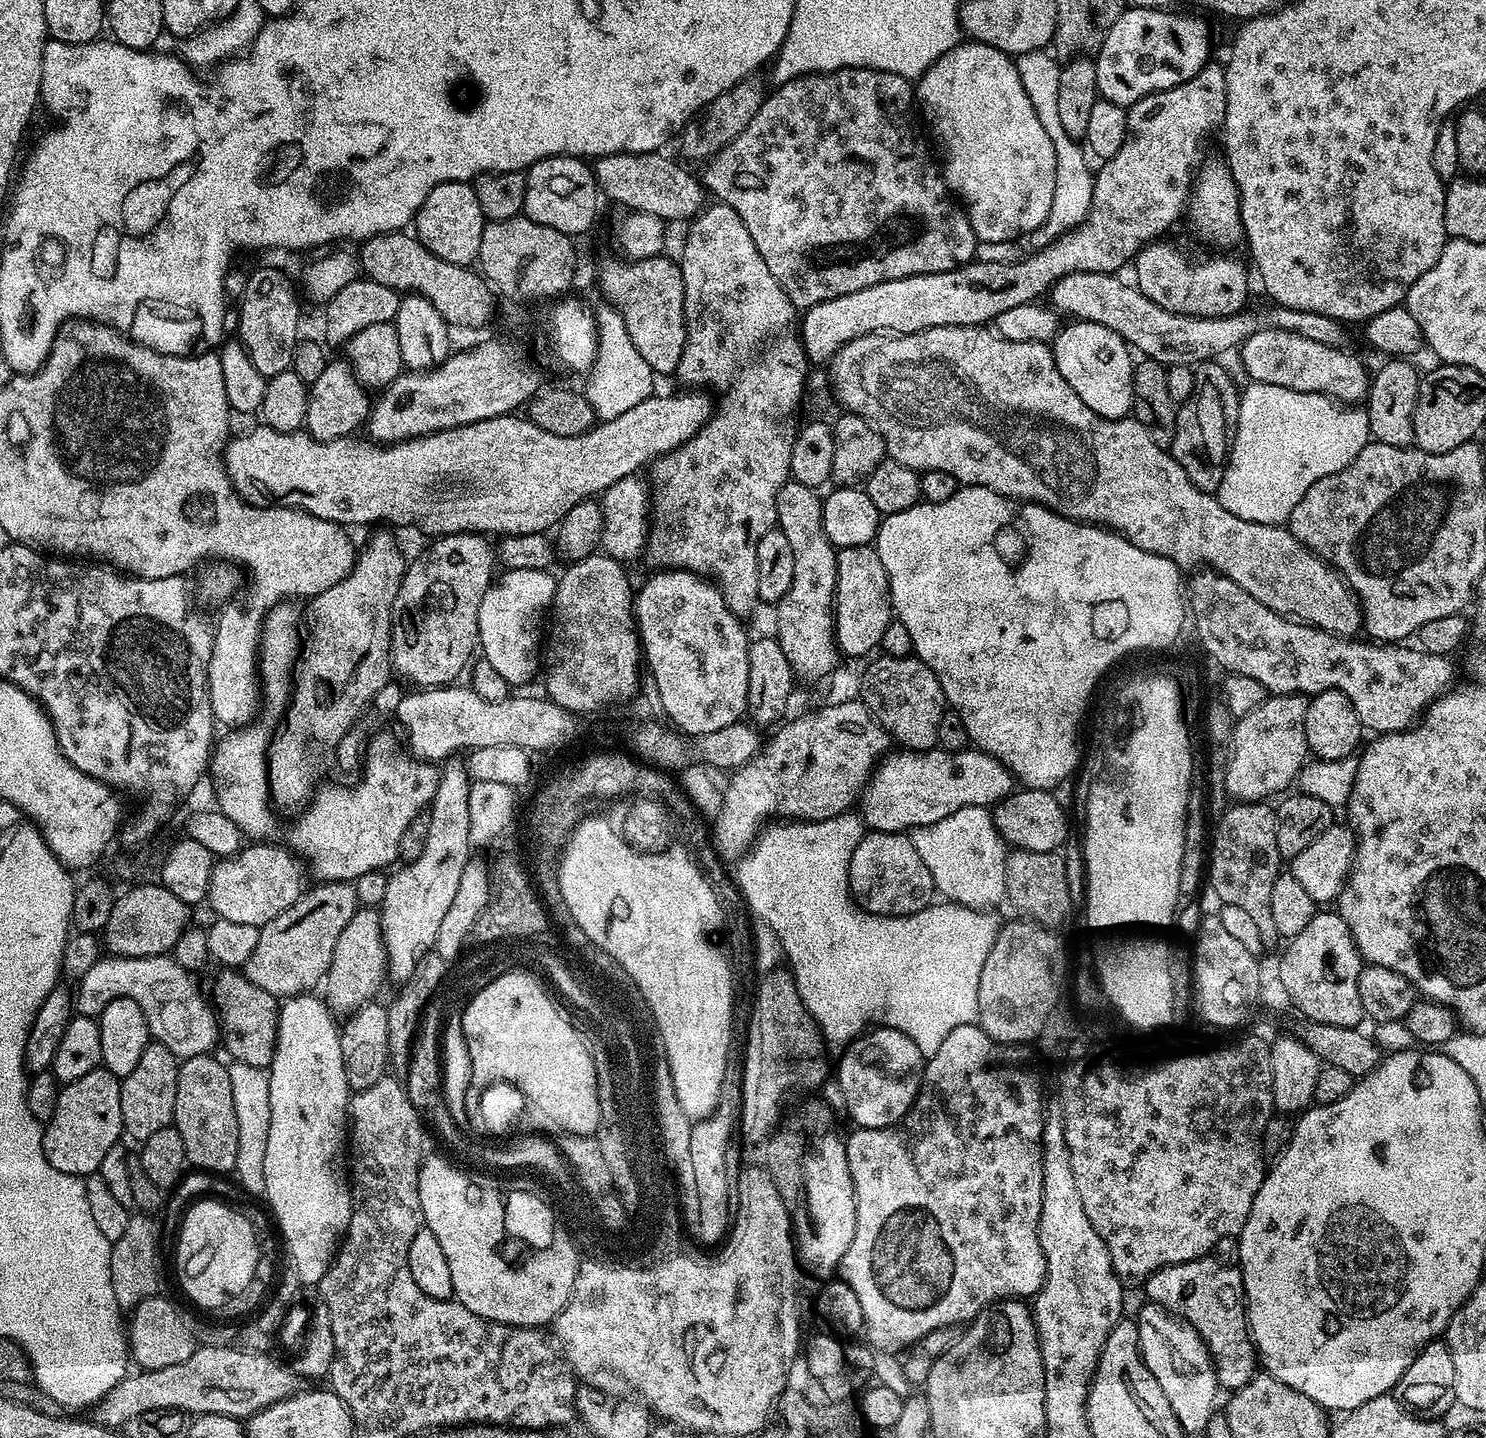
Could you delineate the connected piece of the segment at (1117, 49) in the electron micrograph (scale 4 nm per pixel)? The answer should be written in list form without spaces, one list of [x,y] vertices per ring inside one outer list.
[[[1128,6],[1118,22],[1110,26],[1094,56],[1097,86],[1103,99],[1129,108],[1151,93],[1185,84],[1206,67],[1212,52],[1207,26],[1192,16],[1179,16],[1172,11]]]

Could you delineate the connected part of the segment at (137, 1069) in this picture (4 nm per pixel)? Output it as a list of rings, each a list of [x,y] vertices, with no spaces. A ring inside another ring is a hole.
[[[149,1042],[146,1050],[142,1050],[142,1058],[138,1058],[138,1066],[134,1066],[134,1070],[130,1070],[130,1074],[121,1079],[124,1132],[132,1135],[136,1142],[143,1142],[150,1138],[150,1134],[158,1134],[158,1130],[172,1124],[174,1094],[178,1094],[179,1069],[180,1064],[176,1056],[170,1054],[166,1046]]]

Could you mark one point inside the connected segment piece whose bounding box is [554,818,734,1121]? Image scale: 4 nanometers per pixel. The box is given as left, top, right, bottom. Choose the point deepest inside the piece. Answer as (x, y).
(656, 914)

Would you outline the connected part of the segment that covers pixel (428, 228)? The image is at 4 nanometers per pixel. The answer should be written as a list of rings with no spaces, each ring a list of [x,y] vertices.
[[[462,180],[446,182],[430,190],[426,202],[422,202],[417,210],[414,235],[422,242],[422,246],[426,246],[426,250],[430,250],[448,264],[468,266],[479,257],[485,223],[482,206],[479,205],[478,194],[475,193],[473,185]]]

